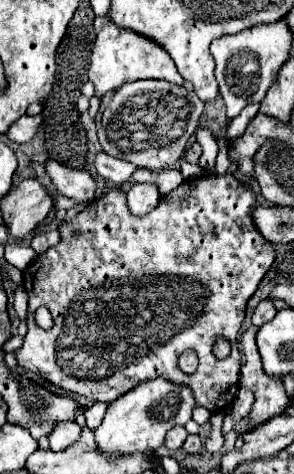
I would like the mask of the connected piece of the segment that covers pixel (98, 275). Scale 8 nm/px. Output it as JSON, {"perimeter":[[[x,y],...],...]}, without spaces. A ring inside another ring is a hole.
{"perimeter":[[[204,174],[194,180],[184,180],[146,216],[130,214],[122,190],[110,190],[104,198],[88,204],[74,220],[60,226],[60,244],[40,254],[22,272],[24,290],[28,292],[28,334],[22,348],[16,350],[18,364],[40,374],[54,386],[92,402],[110,404],[136,388],[136,384],[164,378],[192,388],[196,406],[210,412],[220,412],[230,406],[238,392],[238,332],[246,302],[256,292],[274,260],[272,244],[260,238],[254,228],[250,216],[252,206],[252,190],[230,174]],[[38,306],[50,310],[54,320],[50,330],[42,330],[34,320]],[[218,334],[232,344],[230,358],[224,362],[216,360],[212,354],[212,342]],[[184,350],[194,350],[200,360],[198,370],[190,376],[176,368],[178,354]]]}

